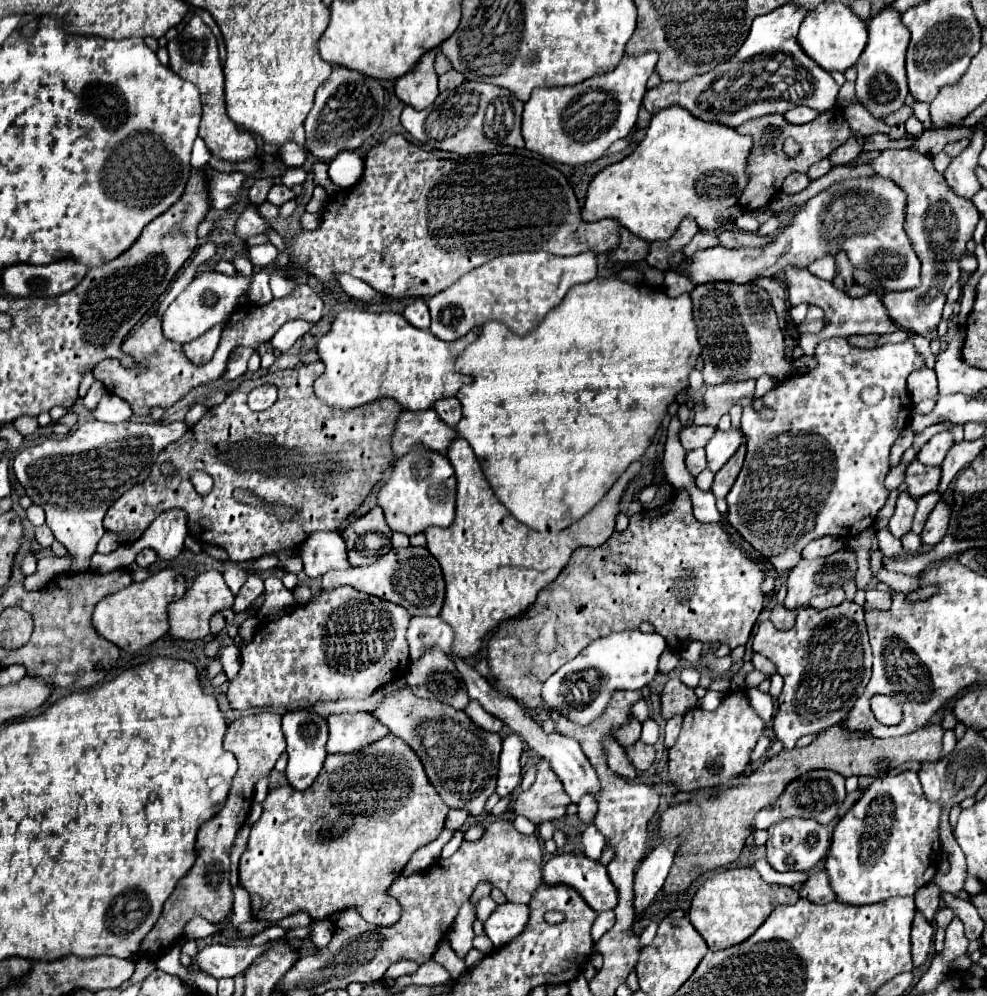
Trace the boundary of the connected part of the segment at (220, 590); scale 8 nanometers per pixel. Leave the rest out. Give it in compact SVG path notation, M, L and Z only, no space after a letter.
M214 570L212 572L204 572L204 574L200 574L200 576L194 578L192 588L186 592L186 596L183 596L178 601L172 602L168 606L170 632L172 632L172 636L182 638L182 640L198 640L198 638L204 638L210 632L210 628L208 628L210 618L216 612L220 612L220 610L232 608L232 604L234 604L234 594L224 584L222 574L220 572L214 572Z

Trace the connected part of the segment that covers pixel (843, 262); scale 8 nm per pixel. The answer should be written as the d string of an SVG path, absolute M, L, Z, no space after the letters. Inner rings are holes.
M840 252L838 256L836 256L836 266L838 266L838 276L842 276L844 280L846 280L846 290L848 288L852 288L852 264L850 264L850 260L844 256L844 252Z

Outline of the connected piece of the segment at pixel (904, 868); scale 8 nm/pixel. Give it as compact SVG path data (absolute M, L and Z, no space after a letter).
M916 772L878 778L834 828L824 868L836 900L876 904L892 896L914 896L938 872L940 814L942 808L926 800Z

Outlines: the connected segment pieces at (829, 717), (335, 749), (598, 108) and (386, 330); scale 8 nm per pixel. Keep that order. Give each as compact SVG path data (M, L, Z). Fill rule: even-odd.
M850 600L820 612L810 606L800 608L792 630L776 630L770 620L762 622L752 638L752 650L766 656L784 680L772 730L786 750L796 748L796 740L806 734L816 734L842 722L870 680L872 650L864 610Z
M356 712L356 714L332 714L328 720L328 742L326 752L328 754L346 754L364 748L366 744L372 744L388 734L388 728L376 718L372 718L368 712Z
M656 52L624 56L612 72L598 74L576 86L536 88L524 104L522 136L526 148L570 166L598 160L610 144L632 132L646 92L646 80L654 72L656 62Z
M342 310L342 312L336 316L336 320L334 320L330 332L318 340L318 354L320 354L320 360L322 360L324 366L326 366L326 372L316 380L314 392L316 392L316 396L322 398L326 404L336 406L336 408L356 408L356 406L362 406L362 404L368 404L368 402L374 402L374 400L380 400L380 398L392 398L392 400L396 400L404 410L416 410L416 412L418 412L418 410L428 410L428 408L432 408L434 402L438 402L440 398L456 396L456 392L458 392L466 382L472 382L470 378L466 378L466 376L454 372L454 358L450 356L448 344L446 344L444 340L436 338L430 330L412 328L412 326L404 320L404 316L402 316L402 314L396 314L396 312L380 312L380 314L378 314L378 312L370 312L370 310Z

